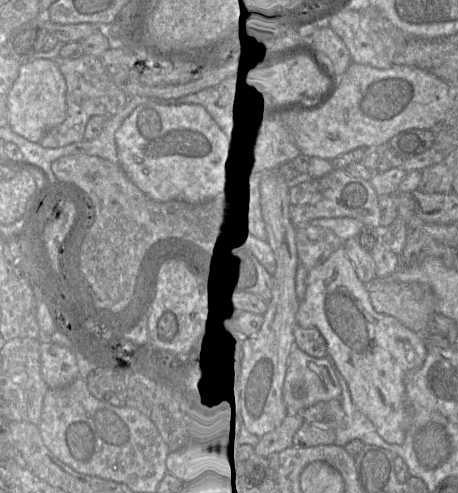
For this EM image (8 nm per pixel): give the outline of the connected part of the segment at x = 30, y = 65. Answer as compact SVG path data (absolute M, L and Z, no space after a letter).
M52 59L21 63L18 77L6 95L9 127L29 141L39 142L50 129L66 119L66 91L65 78Z

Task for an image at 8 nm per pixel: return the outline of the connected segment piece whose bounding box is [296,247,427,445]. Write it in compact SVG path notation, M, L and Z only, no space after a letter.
M343 247L334 251L322 264L307 272L306 293L296 313L296 323L303 328L315 328L326 342L328 355L348 385L353 404L375 426L389 444L402 444L410 425L405 409L404 379L408 372L422 366L427 347L421 335L404 326L390 315L378 313L372 306L368 286L357 276Z

